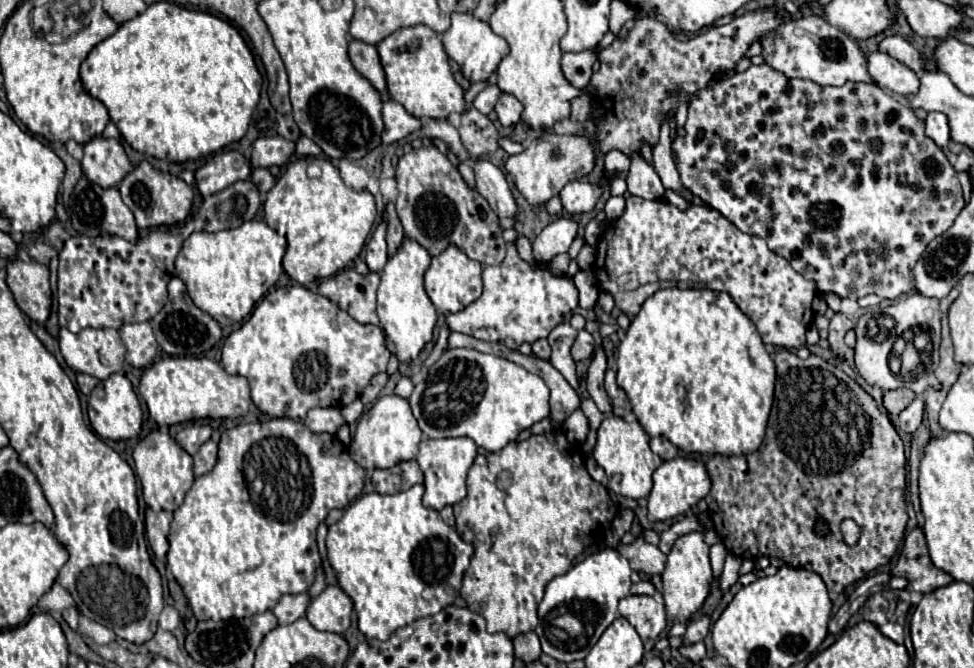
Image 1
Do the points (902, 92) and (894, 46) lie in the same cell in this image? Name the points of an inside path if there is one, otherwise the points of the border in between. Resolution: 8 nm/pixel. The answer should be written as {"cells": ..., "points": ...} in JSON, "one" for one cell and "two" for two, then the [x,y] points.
{"cells":"two","points":[[876,49],[906,64],[911,70],[919,74]]}

